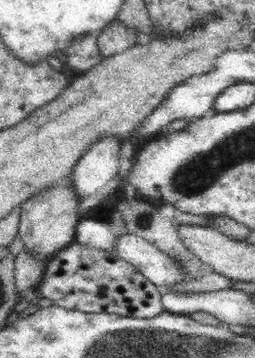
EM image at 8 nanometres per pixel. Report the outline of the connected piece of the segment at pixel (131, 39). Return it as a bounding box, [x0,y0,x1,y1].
[97,17,138,58]

